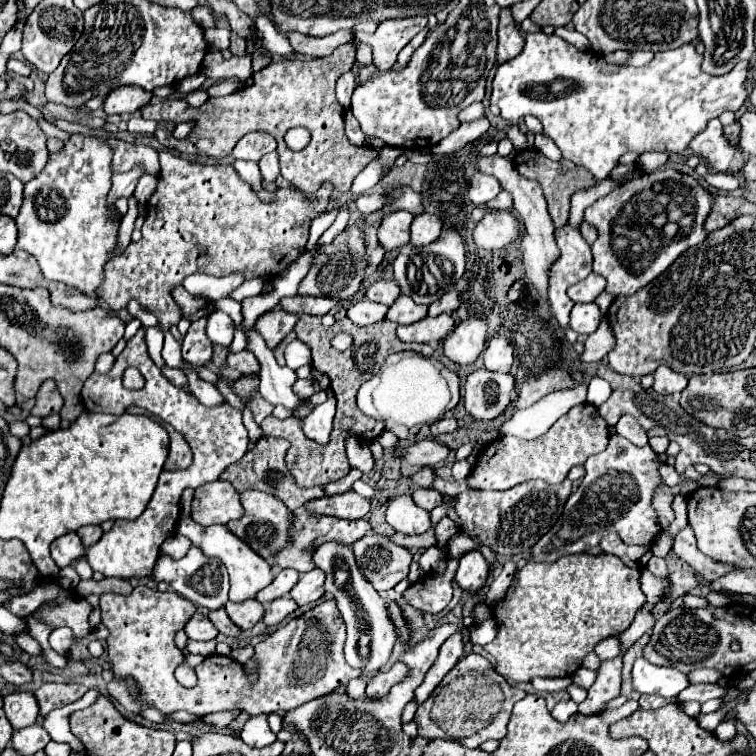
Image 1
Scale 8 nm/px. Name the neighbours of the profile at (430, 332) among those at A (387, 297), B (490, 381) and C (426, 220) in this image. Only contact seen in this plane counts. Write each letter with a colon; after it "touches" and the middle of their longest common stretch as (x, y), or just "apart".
A: apart
B: apart
C: apart

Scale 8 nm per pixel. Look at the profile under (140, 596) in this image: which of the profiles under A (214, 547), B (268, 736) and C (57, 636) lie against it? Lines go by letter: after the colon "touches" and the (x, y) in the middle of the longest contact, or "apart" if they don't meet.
A: apart
B: touches (259, 714)
C: apart

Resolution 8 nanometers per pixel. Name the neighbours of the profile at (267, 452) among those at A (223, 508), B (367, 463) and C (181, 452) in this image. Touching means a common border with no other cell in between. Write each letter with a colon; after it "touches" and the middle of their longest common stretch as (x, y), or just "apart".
A: touches (230, 484)
B: touches (357, 468)
C: apart

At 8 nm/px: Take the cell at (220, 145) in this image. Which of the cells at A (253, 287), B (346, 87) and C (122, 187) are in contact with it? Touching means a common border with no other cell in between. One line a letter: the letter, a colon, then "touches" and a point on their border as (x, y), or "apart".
A: apart
B: touches (335, 89)
C: apart

